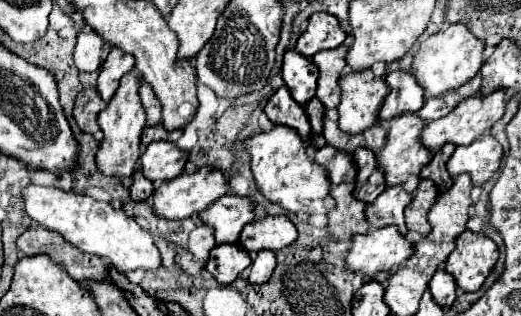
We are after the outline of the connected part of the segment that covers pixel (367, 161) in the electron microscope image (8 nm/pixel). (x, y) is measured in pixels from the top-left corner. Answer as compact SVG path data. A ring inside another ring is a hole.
M354 151L354 165L358 167L358 175L354 181L354 197L372 203L384 191L384 179L380 179L380 171L376 171L376 157L372 151Z

